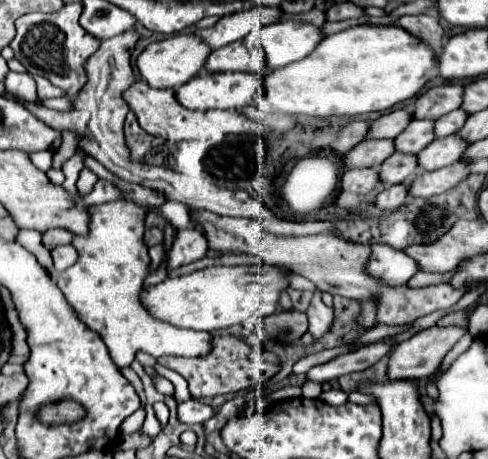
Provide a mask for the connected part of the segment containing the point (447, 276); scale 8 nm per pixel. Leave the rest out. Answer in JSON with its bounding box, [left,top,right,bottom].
[408,267,458,287]

